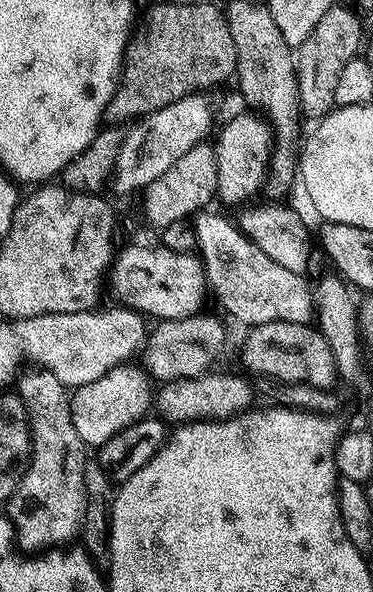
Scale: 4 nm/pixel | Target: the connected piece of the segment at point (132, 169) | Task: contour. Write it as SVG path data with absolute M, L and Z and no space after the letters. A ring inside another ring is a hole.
M205 93L188 95L136 120L121 140L117 170L111 180L112 190L117 190L121 195L129 195L132 191L143 192L156 178L163 177L179 157L206 142L214 130L213 107L209 104L209 97Z

